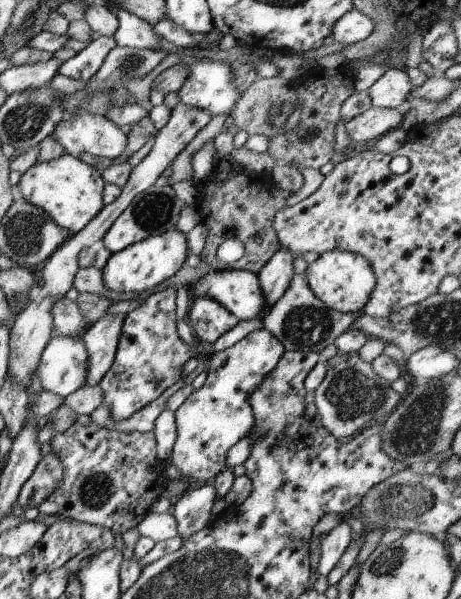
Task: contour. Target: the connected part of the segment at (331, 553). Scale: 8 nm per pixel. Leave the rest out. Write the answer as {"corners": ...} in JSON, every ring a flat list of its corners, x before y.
{"corners":[[342,519,340,523,325,534,321,540,320,558,316,571,320,576,327,576,343,555,345,548,349,545,349,525]]}

